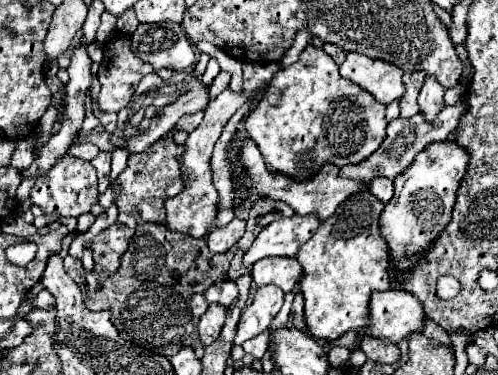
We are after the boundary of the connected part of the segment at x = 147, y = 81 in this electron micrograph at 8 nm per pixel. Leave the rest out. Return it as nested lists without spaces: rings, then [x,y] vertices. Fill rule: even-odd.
[[[192,67],[190,73],[188,71],[174,73],[170,77],[170,83],[160,79],[156,73],[146,75],[138,83],[130,103],[118,113],[118,129],[112,133],[112,145],[126,147],[130,153],[146,151],[152,143],[168,135],[182,115],[202,111],[206,107],[206,101],[208,101],[208,89],[202,87],[200,79],[192,73]]]

